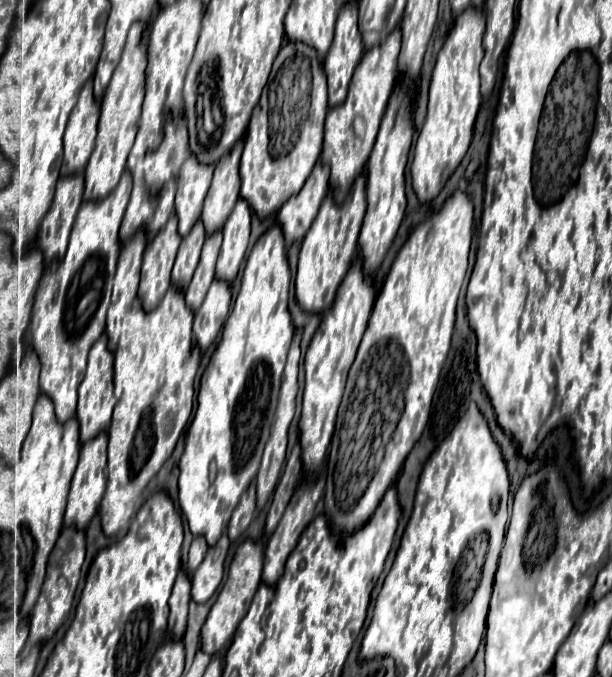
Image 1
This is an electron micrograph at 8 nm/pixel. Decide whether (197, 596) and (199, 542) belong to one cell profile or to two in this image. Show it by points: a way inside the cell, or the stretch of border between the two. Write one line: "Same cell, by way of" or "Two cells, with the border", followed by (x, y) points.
Two cells, with the border (190, 574), (193, 574), (194, 570), (197, 570), (200, 567), (200, 564), (202, 564), (204, 558), (207, 556), (207, 551), (209, 550), (209, 547)

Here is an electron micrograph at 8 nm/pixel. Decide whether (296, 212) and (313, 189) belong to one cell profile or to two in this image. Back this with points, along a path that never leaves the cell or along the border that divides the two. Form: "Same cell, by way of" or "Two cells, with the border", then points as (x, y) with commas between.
Same cell, by way of (315, 202)

